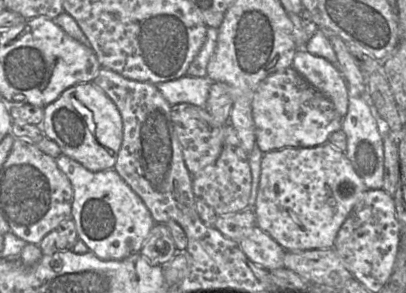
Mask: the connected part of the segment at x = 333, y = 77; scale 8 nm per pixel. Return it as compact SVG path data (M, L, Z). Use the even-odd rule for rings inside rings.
M299 48L292 67L315 89L327 96L344 117L348 111L348 85L338 67L326 59ZM299 50L299 51L298 51Z

